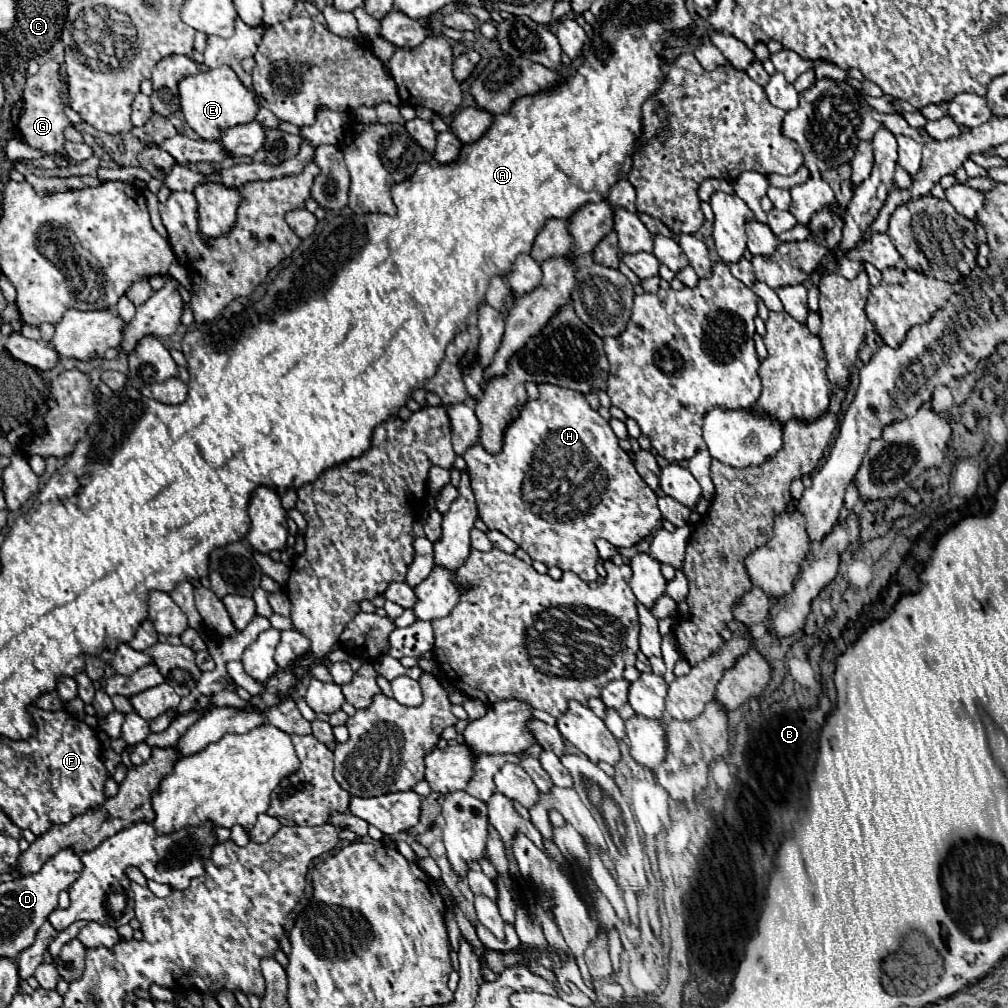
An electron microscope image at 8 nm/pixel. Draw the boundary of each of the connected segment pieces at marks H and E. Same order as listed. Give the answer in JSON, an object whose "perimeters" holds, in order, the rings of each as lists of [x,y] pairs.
{"perimeters":[[[[541,383],[539,385],[539,397],[535,401],[527,399],[527,403],[521,407],[519,417],[513,419],[505,433],[503,433],[503,449],[495,455],[491,455],[489,451],[485,451],[485,447],[477,441],[471,447],[467,447],[467,451],[463,453],[463,459],[467,463],[467,471],[469,471],[469,479],[471,479],[471,489],[475,493],[475,501],[477,501],[477,509],[481,519],[485,521],[485,525],[489,529],[497,529],[503,535],[507,535],[509,539],[513,539],[533,561],[541,561],[547,567],[559,567],[561,571],[573,571],[575,575],[579,575],[583,581],[597,581],[597,571],[595,565],[599,561],[597,549],[595,549],[595,539],[603,537],[607,541],[611,541],[615,547],[633,547],[635,543],[639,543],[643,537],[647,537],[657,523],[661,521],[661,511],[657,507],[657,495],[653,489],[649,489],[649,485],[643,481],[643,477],[637,473],[633,459],[629,457],[627,451],[623,451],[619,447],[619,439],[613,433],[613,429],[609,427],[609,421],[603,419],[585,399],[583,393],[573,391],[573,389],[565,389],[565,387],[557,387],[557,385],[549,385],[549,383]]],[[[217,67],[209,71],[201,71],[197,75],[189,75],[179,81],[179,101],[181,113],[187,125],[201,137],[201,139],[219,139],[221,133],[229,127],[251,123],[257,113],[257,103],[253,101],[255,95],[241,85],[233,69]]]]}

